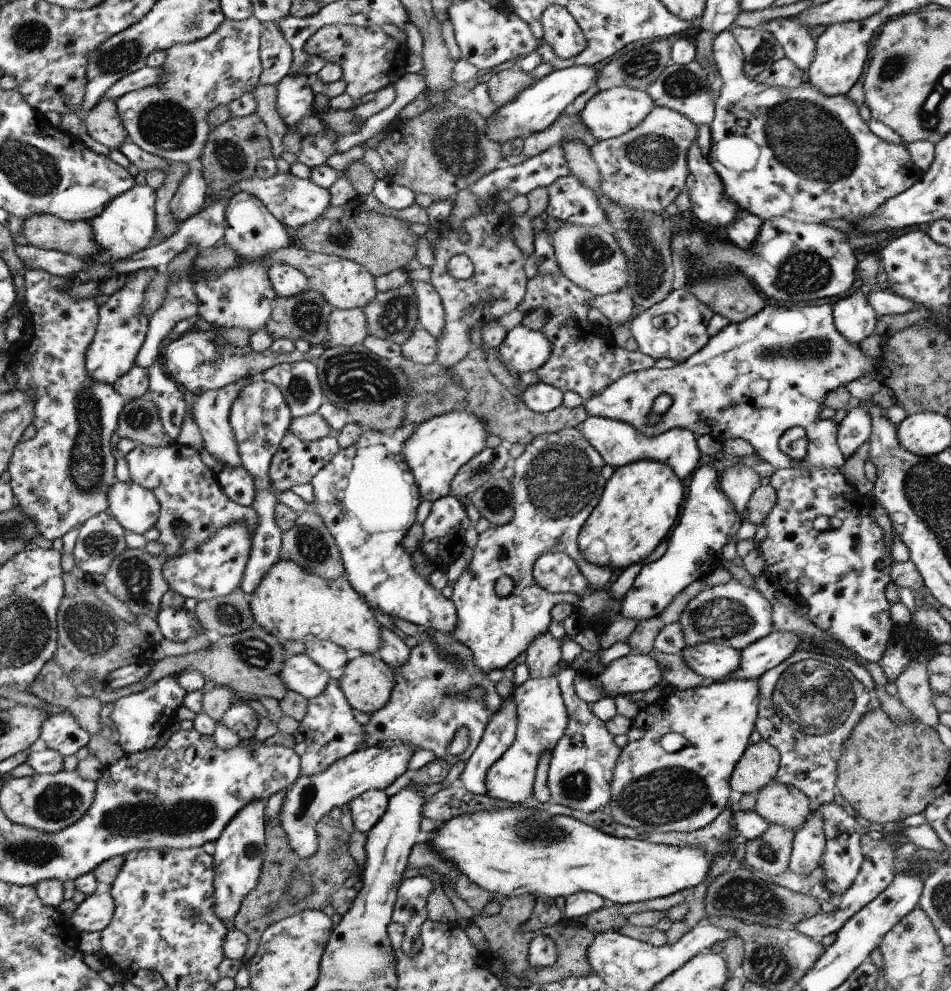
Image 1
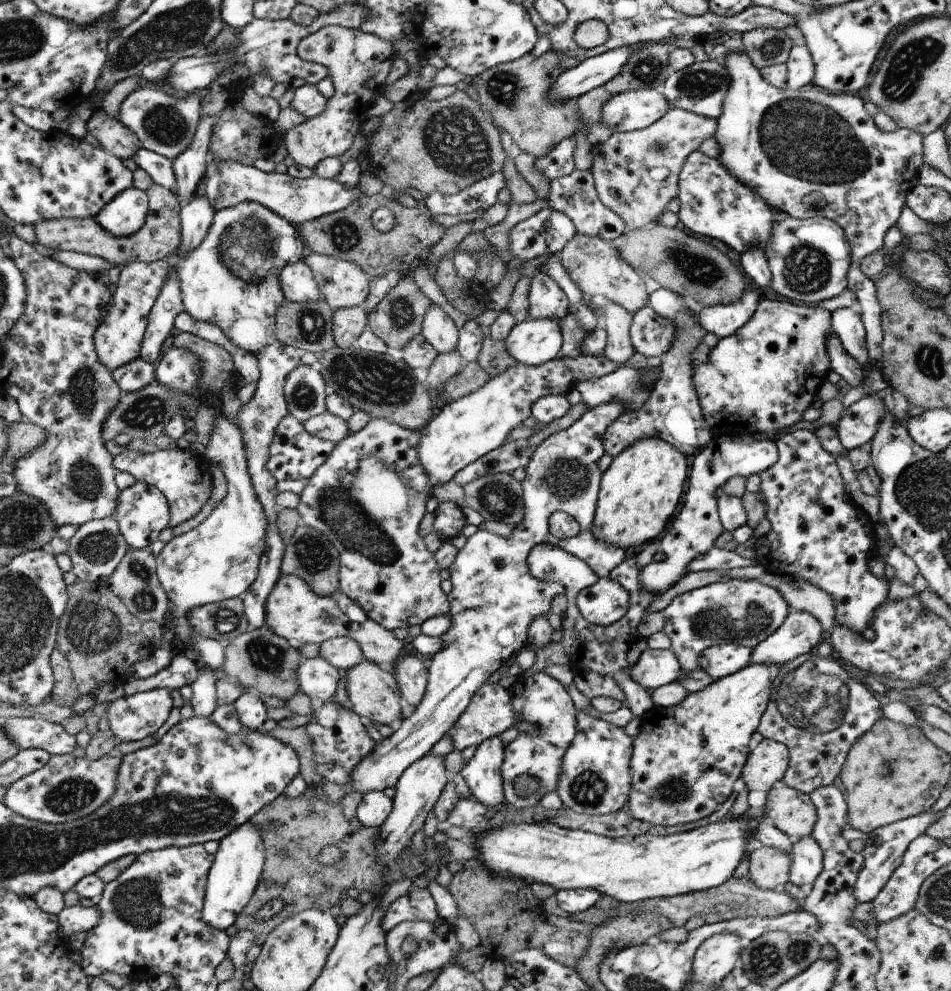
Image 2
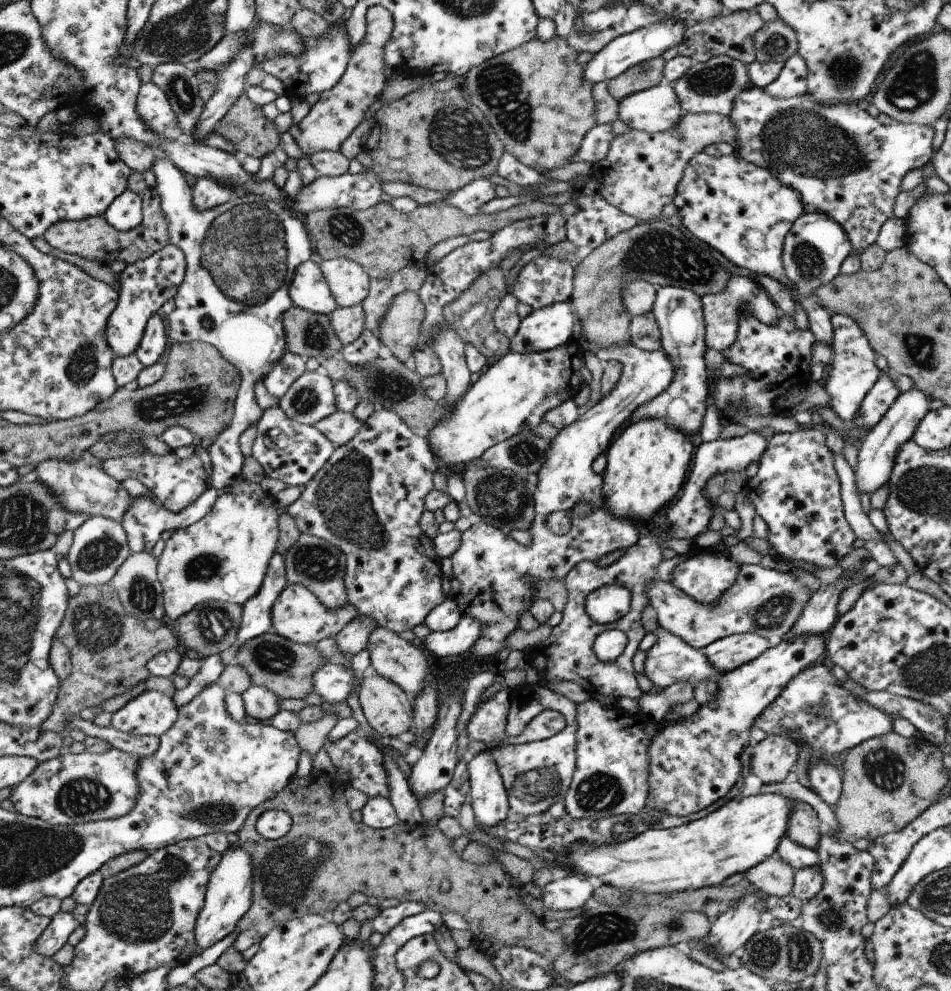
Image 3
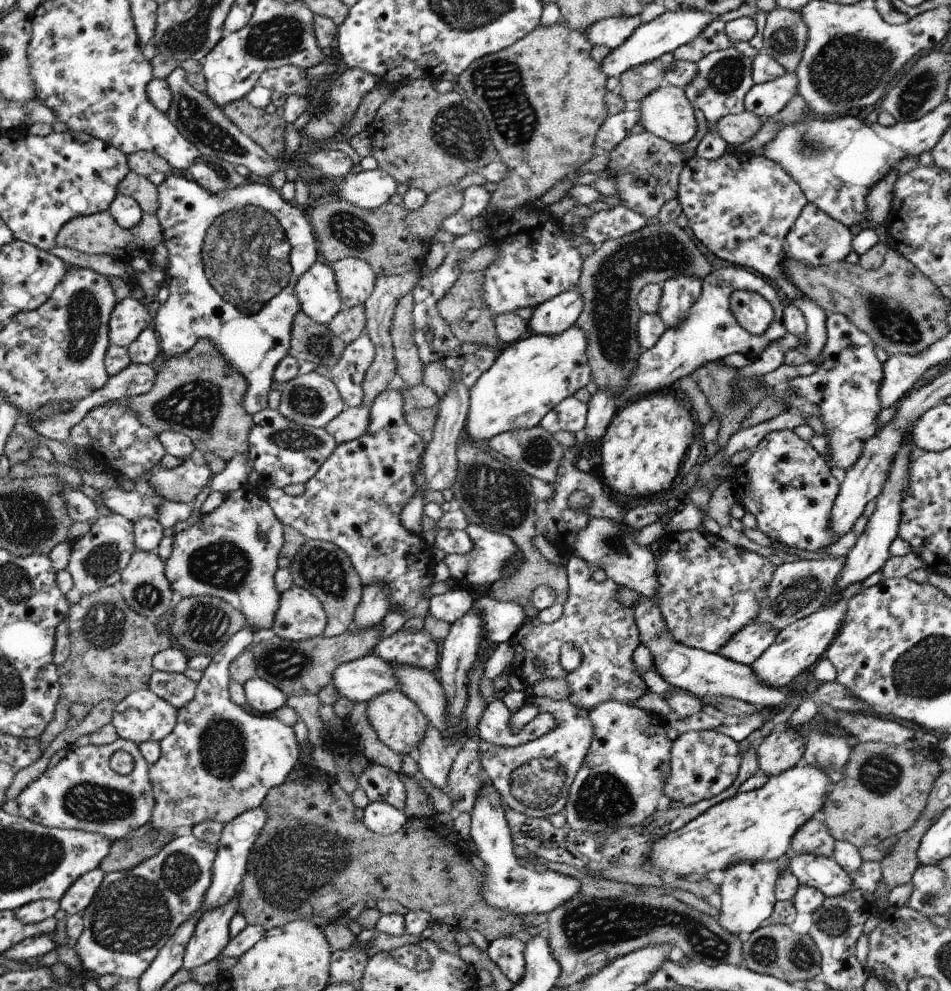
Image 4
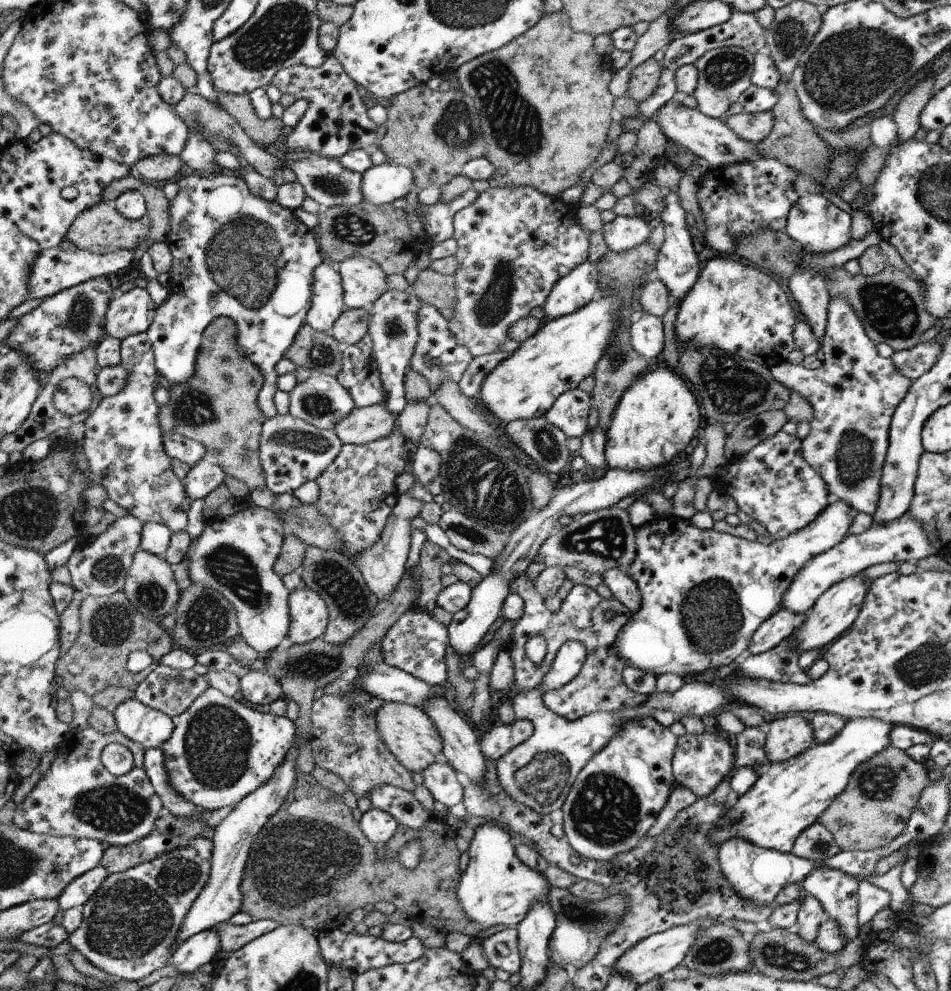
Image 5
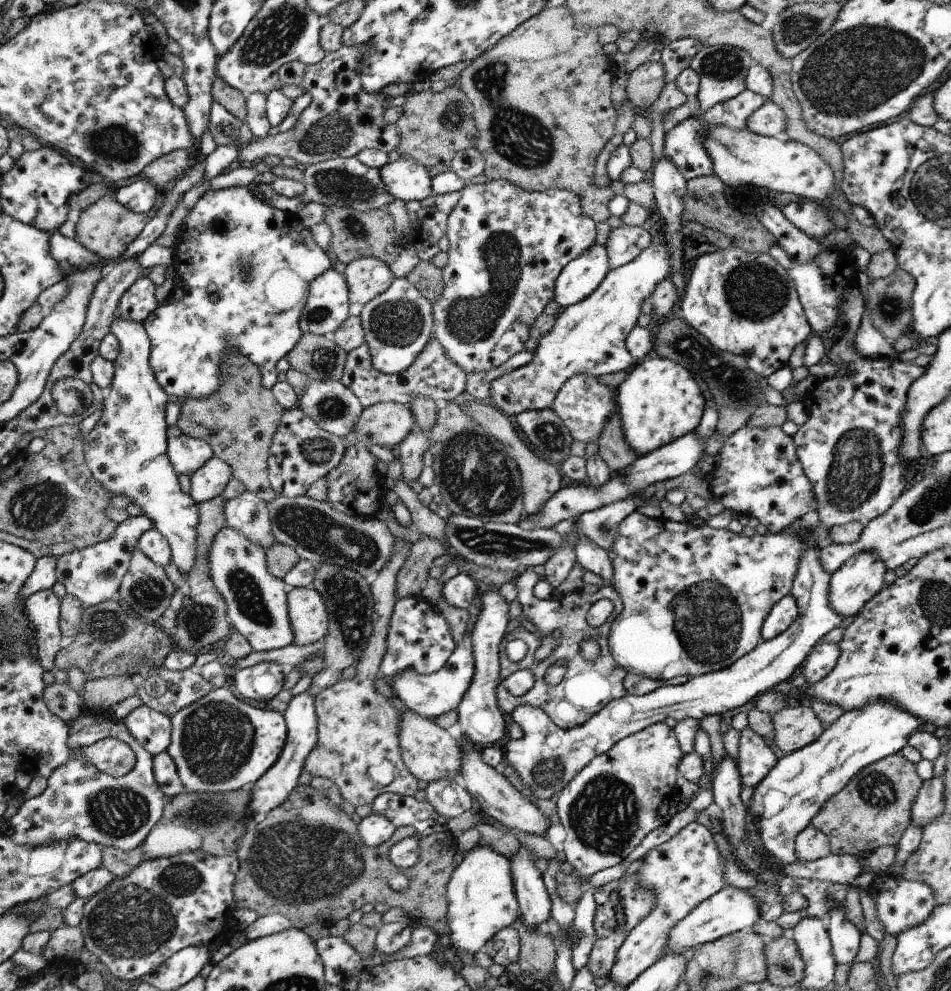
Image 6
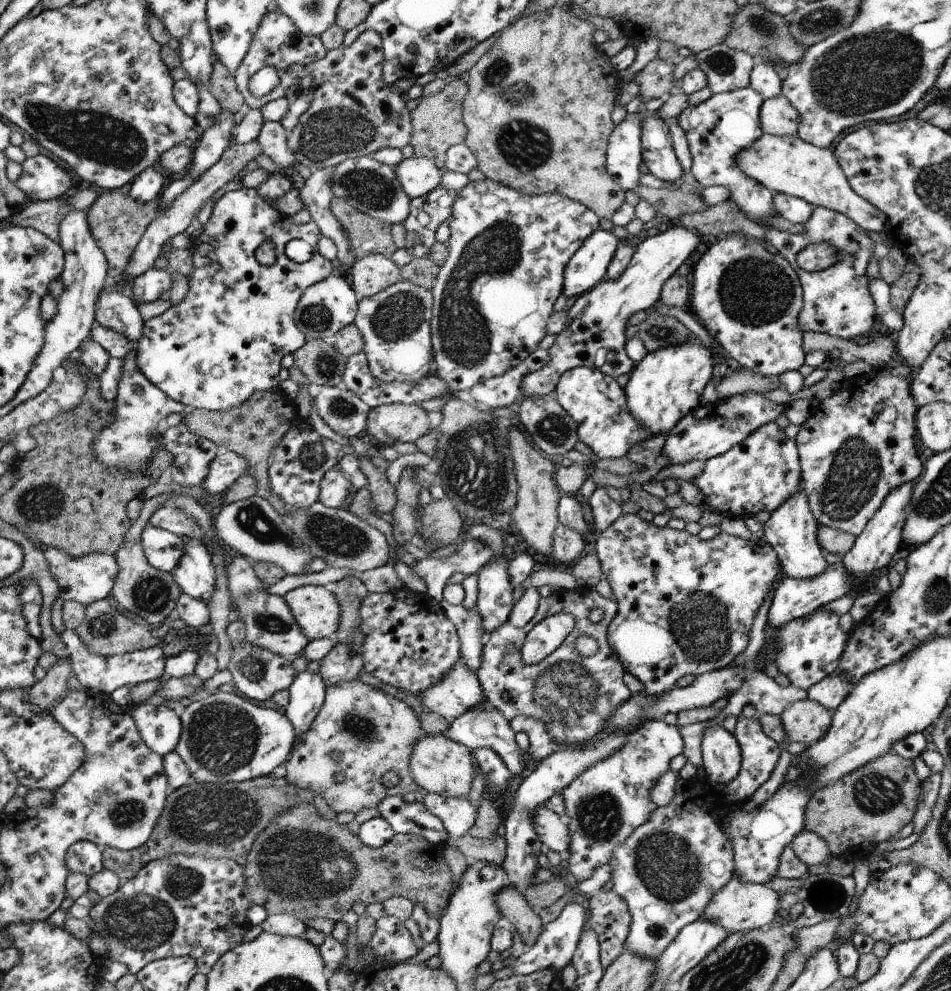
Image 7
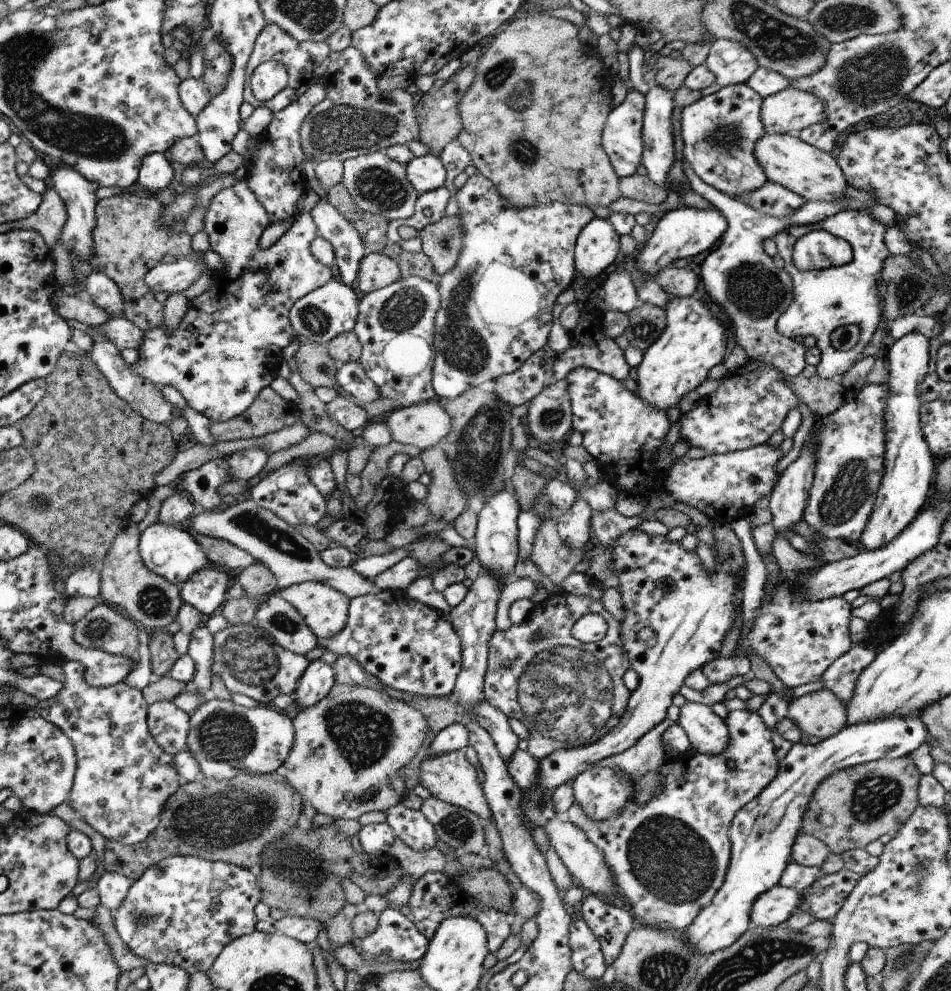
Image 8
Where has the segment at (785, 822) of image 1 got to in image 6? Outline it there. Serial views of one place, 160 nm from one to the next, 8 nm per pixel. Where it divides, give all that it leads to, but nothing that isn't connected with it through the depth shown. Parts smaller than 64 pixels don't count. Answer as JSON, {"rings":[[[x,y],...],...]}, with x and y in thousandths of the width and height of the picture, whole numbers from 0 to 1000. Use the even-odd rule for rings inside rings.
{"rings":[[[853,831],[836,846],[836,859],[839,869],[857,869],[874,862],[872,846]]]}

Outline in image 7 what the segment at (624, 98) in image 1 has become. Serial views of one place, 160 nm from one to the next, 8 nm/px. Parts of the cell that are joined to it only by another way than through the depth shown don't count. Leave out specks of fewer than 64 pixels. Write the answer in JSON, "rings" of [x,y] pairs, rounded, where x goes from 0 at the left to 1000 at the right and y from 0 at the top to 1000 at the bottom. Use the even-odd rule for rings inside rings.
{"rings":[[[801,134],[787,149],[773,157],[776,170],[787,180],[815,195],[839,199],[858,209],[866,209],[890,217],[909,233],[928,234],[931,216],[915,204],[902,198],[892,186],[887,174],[872,150],[865,150],[835,136],[809,136]]]}

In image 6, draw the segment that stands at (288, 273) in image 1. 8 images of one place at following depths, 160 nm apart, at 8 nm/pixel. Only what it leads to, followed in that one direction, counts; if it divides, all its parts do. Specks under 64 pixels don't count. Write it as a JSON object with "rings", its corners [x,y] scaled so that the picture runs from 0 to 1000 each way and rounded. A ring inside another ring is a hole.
{"rings":[[[349,269],[331,281],[317,318],[315,329],[319,336],[352,336],[365,324],[369,304],[364,284]]]}

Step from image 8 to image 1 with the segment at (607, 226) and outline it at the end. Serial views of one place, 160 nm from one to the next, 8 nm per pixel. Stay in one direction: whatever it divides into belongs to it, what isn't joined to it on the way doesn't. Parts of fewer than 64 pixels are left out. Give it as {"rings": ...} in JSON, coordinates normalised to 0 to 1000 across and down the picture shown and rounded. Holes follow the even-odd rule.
{"rings":[[[545,327],[533,335],[523,359],[536,375],[546,378],[557,376],[574,367],[579,360],[579,344],[569,333]]]}

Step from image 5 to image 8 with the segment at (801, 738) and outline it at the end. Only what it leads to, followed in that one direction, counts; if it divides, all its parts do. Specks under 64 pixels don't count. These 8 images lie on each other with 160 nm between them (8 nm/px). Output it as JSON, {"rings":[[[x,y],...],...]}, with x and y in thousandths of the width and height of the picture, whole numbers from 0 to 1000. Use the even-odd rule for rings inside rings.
{"rings":[[[864,694],[835,704],[828,724],[838,731],[845,743],[870,746],[891,733],[889,711],[876,698]]]}

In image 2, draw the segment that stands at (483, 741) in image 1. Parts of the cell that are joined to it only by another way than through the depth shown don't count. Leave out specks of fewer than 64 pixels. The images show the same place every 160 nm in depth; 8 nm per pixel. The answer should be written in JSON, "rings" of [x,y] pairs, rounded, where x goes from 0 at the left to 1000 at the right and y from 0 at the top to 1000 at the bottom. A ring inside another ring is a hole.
{"rings":[[[522,742],[506,749],[485,777],[496,803],[514,814],[526,814],[532,808],[528,785],[530,763],[532,753]]]}

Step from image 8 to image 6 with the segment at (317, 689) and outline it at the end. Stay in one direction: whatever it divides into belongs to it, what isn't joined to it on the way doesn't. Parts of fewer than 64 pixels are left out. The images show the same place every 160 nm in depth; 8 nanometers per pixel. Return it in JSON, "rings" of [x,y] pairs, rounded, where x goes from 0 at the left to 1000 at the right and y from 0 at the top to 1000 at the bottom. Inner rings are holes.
{"rings":[[[326,697],[309,703],[298,720],[302,728],[302,749],[299,752],[297,763],[263,794],[264,809],[260,813],[260,818],[267,824],[265,831],[287,815],[294,813],[303,805],[305,799],[313,793],[313,785],[318,781],[323,763],[334,748],[335,728],[331,717],[331,703],[327,701]]]}

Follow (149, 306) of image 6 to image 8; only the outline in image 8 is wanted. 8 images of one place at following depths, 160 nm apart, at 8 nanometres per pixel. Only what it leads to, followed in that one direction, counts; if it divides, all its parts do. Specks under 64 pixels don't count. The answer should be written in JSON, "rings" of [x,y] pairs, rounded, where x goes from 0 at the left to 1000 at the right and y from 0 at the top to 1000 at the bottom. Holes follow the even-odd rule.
{"rings":[[[204,255],[183,265],[168,264],[151,280],[161,295],[192,296],[217,272],[213,258]]]}

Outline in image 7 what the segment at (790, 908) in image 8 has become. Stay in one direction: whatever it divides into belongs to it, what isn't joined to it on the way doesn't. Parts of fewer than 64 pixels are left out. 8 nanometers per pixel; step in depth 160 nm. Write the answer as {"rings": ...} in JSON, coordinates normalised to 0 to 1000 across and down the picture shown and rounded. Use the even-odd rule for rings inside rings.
{"rings":[[[771,879],[768,890],[758,896],[744,911],[737,928],[747,929],[758,934],[766,943],[793,937],[807,936],[818,920],[818,901],[808,893],[784,890],[774,879]]]}

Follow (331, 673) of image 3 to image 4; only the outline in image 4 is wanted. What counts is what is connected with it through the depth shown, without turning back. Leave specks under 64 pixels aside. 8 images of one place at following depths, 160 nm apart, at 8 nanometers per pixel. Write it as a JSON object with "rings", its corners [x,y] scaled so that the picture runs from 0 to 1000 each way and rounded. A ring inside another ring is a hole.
{"rings":[[[395,660],[358,671],[351,676],[348,690],[358,703],[364,702],[371,709],[386,709],[404,697],[423,697],[413,674]]]}

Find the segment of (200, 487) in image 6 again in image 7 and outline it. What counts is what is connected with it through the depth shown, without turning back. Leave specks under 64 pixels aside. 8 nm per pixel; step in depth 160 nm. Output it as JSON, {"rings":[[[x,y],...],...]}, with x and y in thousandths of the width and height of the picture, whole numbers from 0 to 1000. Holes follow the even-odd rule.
{"rings":[[[240,454],[230,455],[221,465],[211,490],[221,501],[236,498],[251,480],[260,478],[260,472],[260,463]]]}

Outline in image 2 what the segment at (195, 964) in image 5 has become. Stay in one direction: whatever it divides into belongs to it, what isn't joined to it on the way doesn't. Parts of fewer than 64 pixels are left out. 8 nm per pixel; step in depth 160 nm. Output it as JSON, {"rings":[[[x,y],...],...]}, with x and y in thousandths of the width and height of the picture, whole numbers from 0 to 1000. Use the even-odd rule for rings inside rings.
{"rings":[[[265,827],[249,834],[240,844],[230,849],[230,856],[225,863],[225,872],[218,884],[217,910],[212,925],[223,936],[237,939],[247,932],[275,888],[280,858],[274,836]]]}

